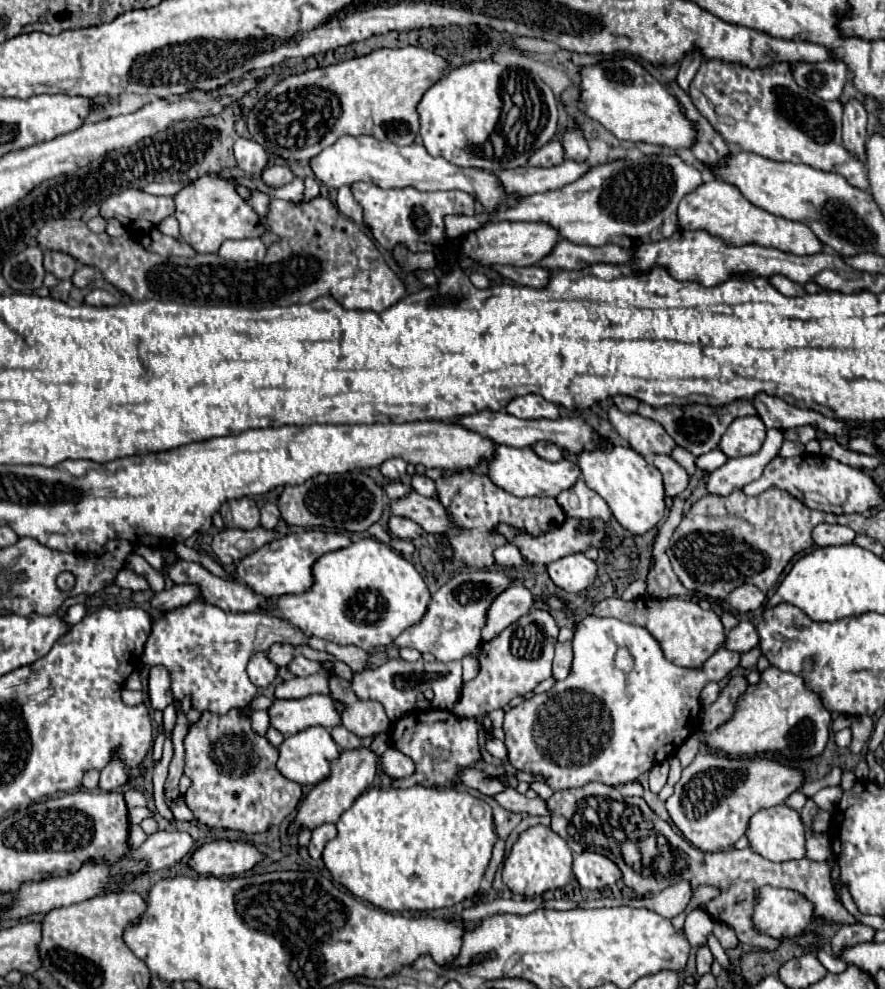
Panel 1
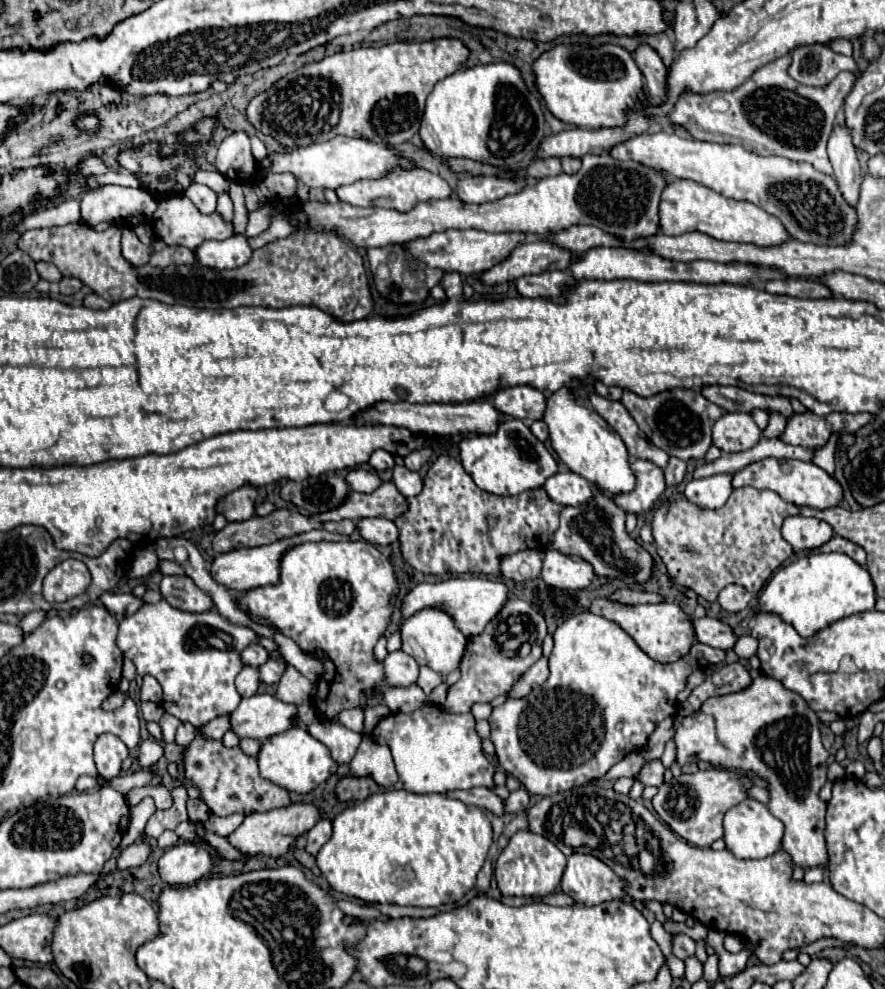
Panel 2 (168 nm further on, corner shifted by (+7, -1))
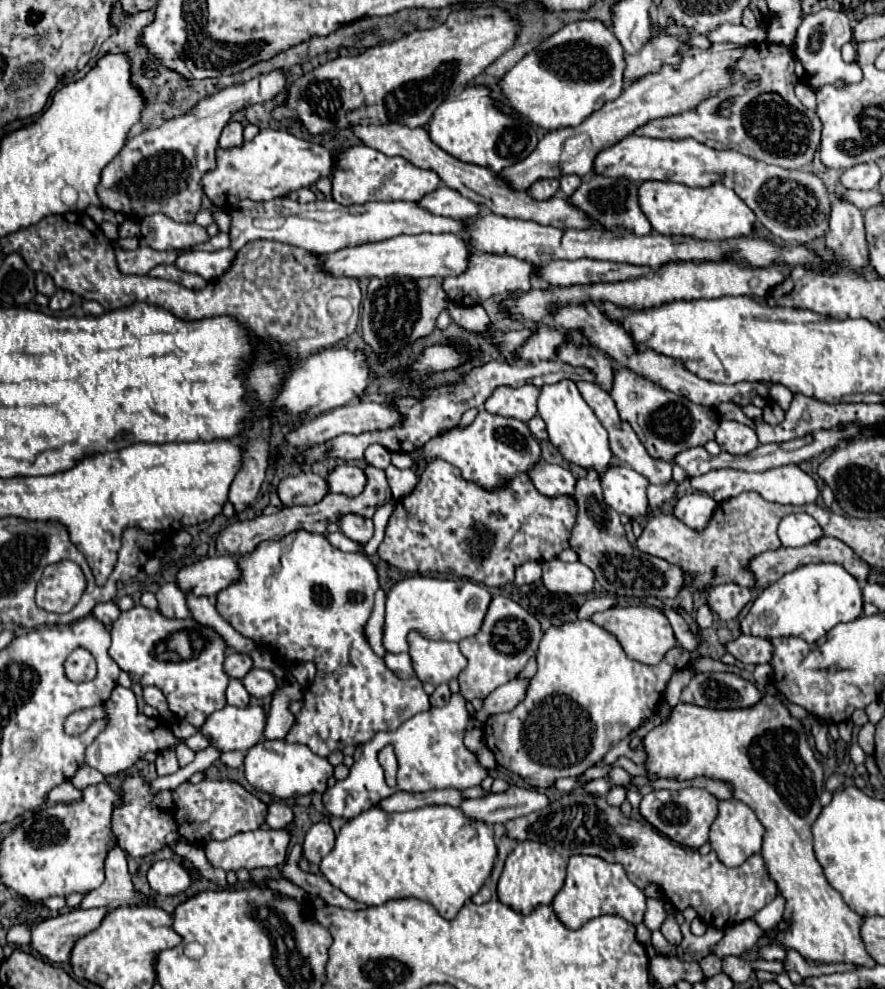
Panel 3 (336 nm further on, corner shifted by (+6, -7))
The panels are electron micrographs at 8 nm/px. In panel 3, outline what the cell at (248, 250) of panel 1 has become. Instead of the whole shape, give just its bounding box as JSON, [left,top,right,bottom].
[175,248,235,280]

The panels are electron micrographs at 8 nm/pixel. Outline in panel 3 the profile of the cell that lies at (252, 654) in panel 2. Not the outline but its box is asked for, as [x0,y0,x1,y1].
[223,652,253,680]

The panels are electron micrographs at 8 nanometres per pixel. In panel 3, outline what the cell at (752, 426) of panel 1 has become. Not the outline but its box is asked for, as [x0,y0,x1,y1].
[717,422,759,454]

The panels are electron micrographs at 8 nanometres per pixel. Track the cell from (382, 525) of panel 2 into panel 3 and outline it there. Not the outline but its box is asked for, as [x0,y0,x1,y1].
[339,514,373,546]

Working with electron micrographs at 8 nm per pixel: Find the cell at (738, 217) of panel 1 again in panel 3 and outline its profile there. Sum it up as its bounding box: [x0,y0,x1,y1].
[637,180,757,240]

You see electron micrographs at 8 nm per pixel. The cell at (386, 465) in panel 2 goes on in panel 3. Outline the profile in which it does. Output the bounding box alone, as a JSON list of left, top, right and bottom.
[365,444,391,470]

